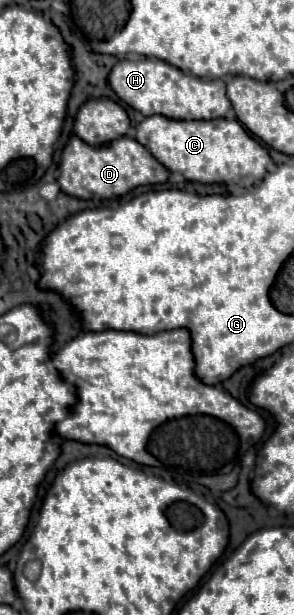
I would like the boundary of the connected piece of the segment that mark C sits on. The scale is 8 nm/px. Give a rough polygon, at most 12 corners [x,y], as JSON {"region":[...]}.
{"region":[[148,116],[136,140],[200,184],[258,184],[270,156],[238,120]]}

